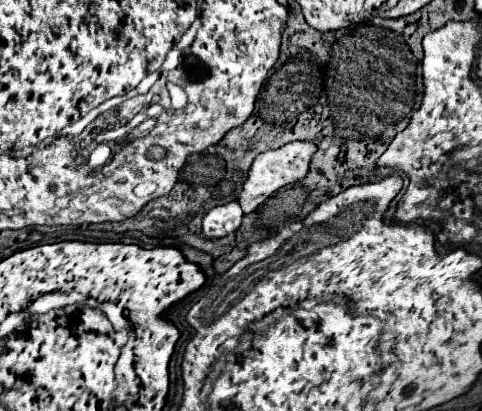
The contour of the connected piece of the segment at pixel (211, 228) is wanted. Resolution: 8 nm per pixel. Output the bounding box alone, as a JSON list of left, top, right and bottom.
[202,199,244,239]

